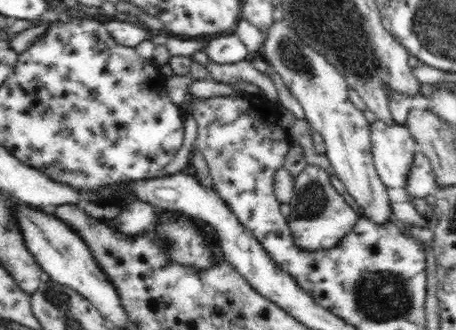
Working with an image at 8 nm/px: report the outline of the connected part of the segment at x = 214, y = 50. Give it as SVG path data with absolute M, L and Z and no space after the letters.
M234 31L217 34L203 49L209 60L217 64L233 64L251 57L251 53Z

